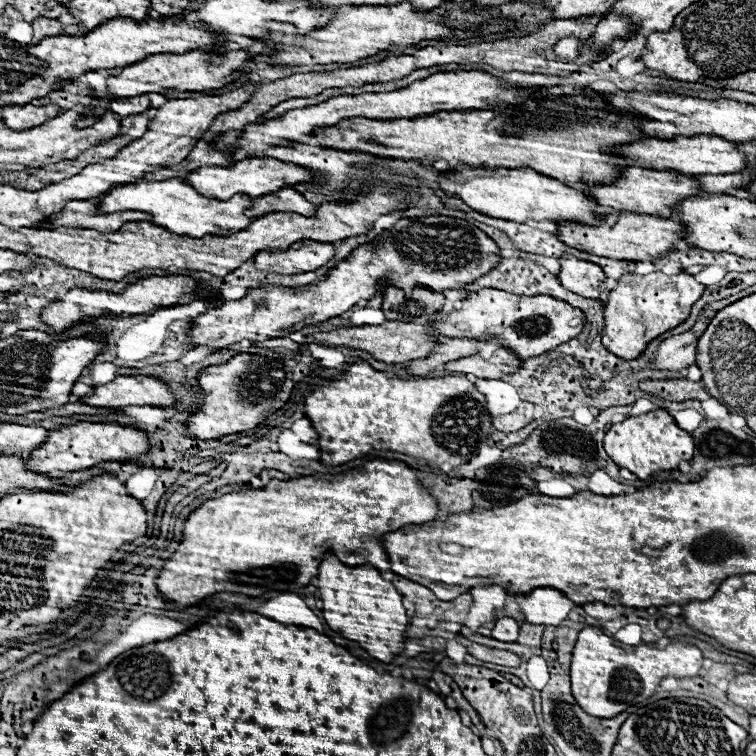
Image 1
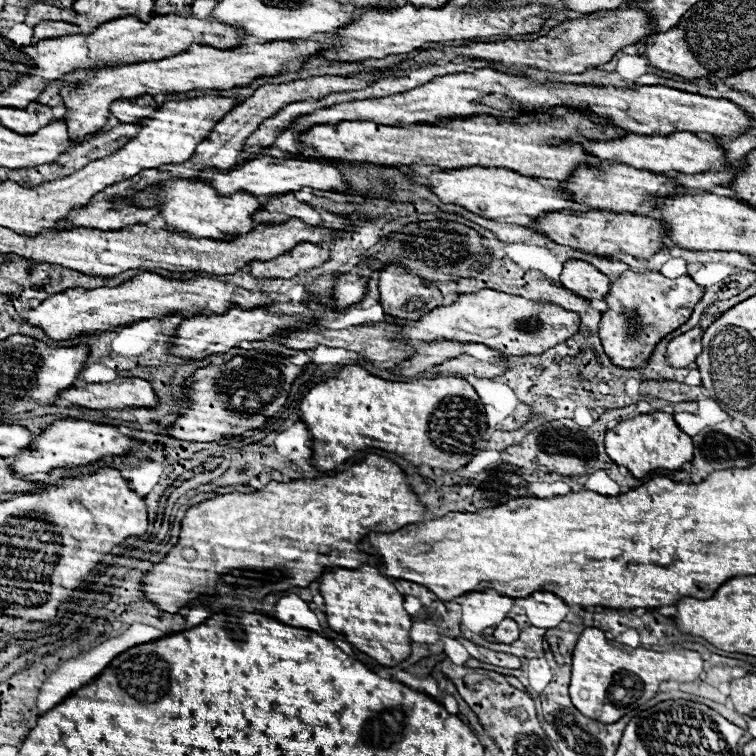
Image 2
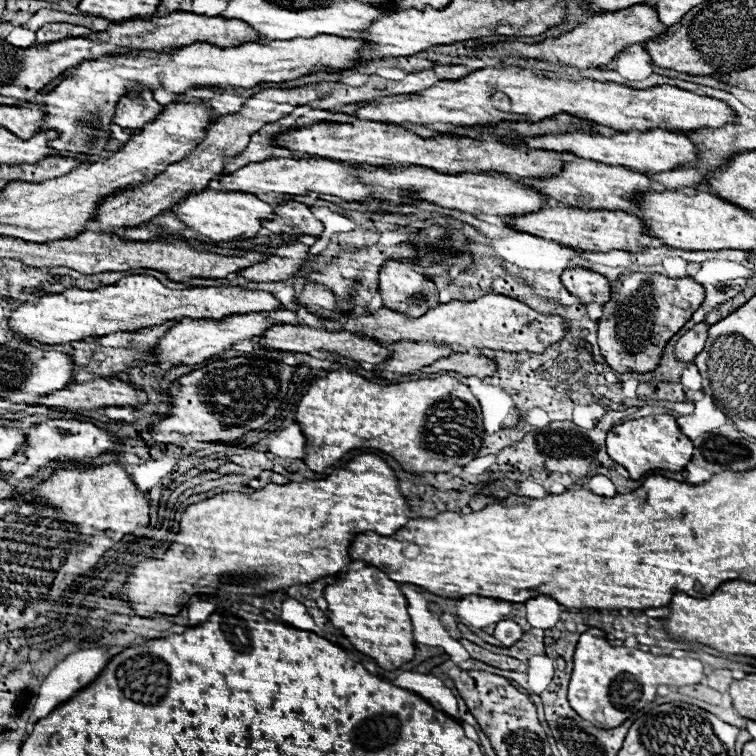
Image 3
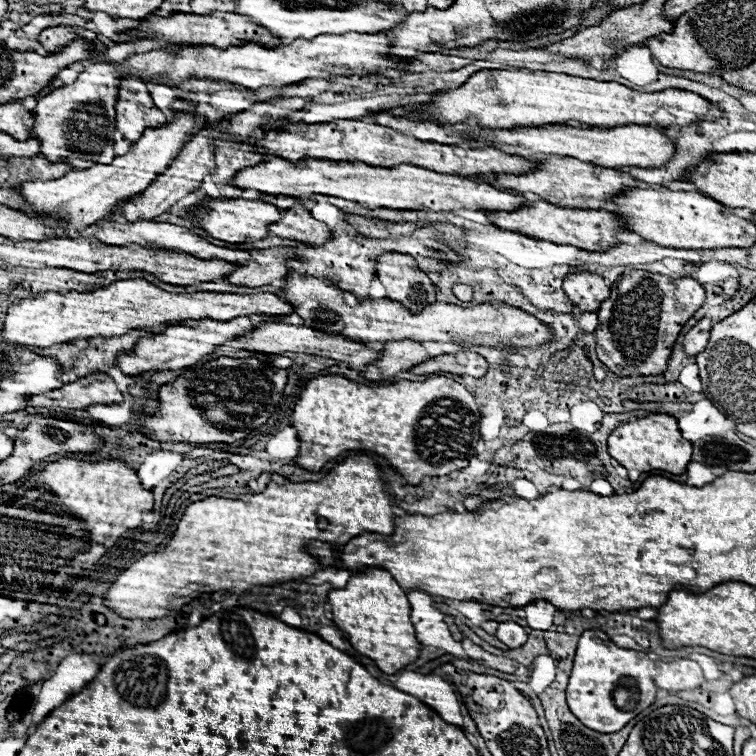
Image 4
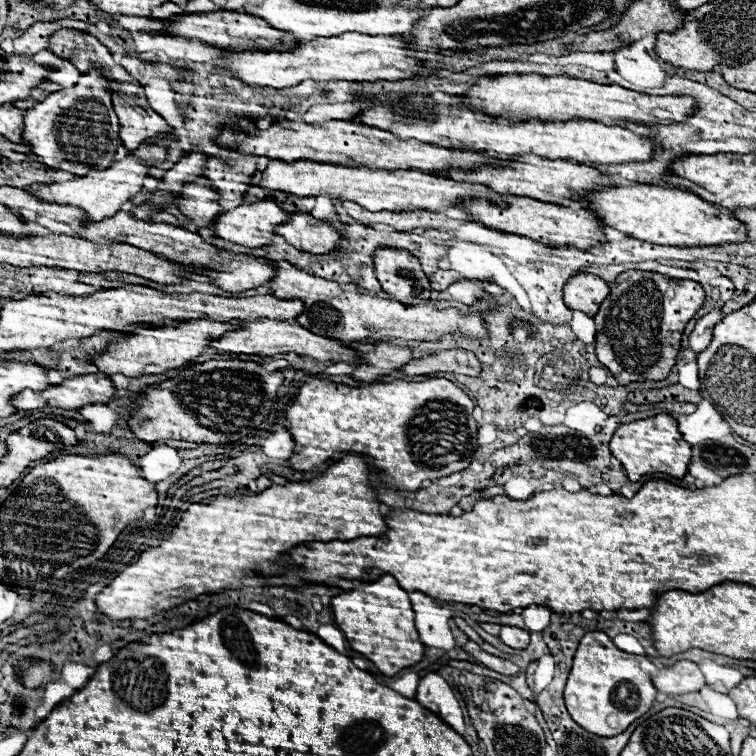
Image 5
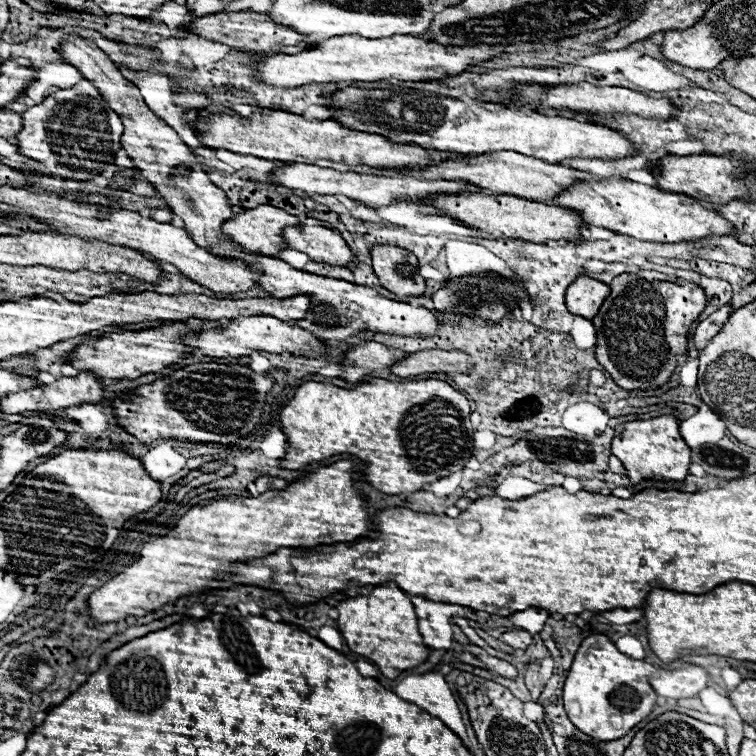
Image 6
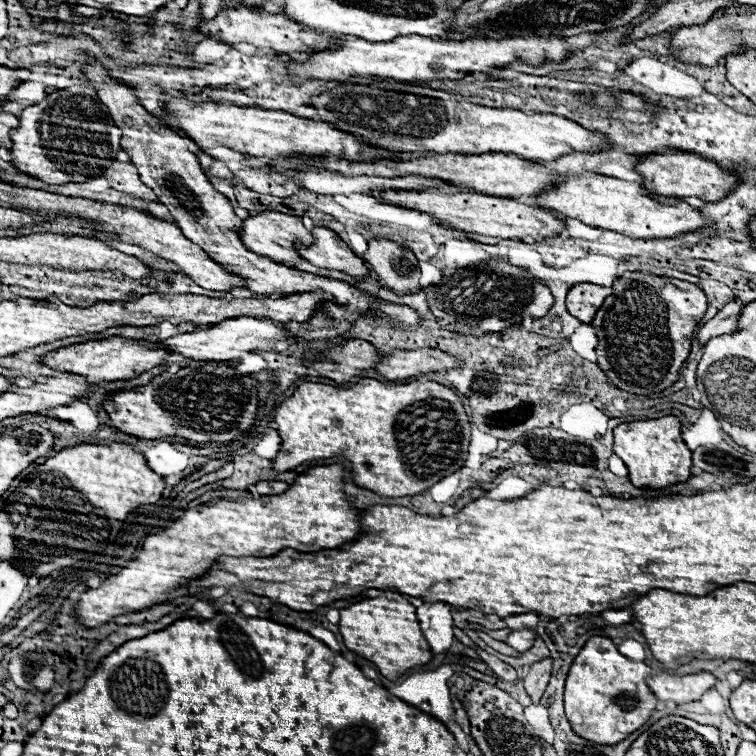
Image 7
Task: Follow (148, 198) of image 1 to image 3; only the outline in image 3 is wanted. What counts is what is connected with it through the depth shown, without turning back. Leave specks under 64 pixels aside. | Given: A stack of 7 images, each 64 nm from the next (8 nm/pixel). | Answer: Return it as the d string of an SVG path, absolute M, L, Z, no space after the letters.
M202 190L194 192L188 198L180 200L178 204L178 218L196 230L202 236L208 236L212 240L222 240L222 242L234 242L234 240L248 240L256 238L262 230L262 220L272 220L274 218L274 208L260 198L252 194L242 194L242 192L212 192L212 190Z

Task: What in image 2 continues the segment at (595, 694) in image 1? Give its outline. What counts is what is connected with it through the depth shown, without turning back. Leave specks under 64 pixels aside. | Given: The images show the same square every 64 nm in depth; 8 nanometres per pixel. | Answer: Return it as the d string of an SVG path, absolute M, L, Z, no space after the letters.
M586 628L574 648L570 698L584 716L602 724L614 724L630 710L646 704L658 692L660 682L694 682L702 674L704 660L692 650L652 652L644 648L614 646L602 630Z

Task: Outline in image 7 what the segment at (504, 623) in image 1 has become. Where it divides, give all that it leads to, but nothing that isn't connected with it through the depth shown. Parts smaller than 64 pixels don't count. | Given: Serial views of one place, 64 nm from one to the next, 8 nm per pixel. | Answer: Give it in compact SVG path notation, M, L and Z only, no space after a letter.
M516 630L506 638L506 644L512 646L514 650L518 650L518 652L526 652L526 650L530 650L534 646L534 640L536 640L536 632Z

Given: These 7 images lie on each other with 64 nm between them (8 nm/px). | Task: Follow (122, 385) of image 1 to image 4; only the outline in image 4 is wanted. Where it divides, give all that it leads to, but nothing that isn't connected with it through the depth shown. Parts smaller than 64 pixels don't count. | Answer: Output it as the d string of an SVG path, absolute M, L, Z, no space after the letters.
M90 374L64 384L64 388L28 396L28 406L82 410L94 404L120 404L122 400L124 396L118 392L116 382L108 374Z

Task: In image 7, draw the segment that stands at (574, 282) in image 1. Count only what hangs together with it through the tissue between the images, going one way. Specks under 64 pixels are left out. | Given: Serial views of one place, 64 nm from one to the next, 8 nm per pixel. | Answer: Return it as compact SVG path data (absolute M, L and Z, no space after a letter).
M576 284L570 288L566 306L572 316L576 316L580 322L590 324L594 314L598 312L604 298L612 294L612 288L596 286L596 284Z

